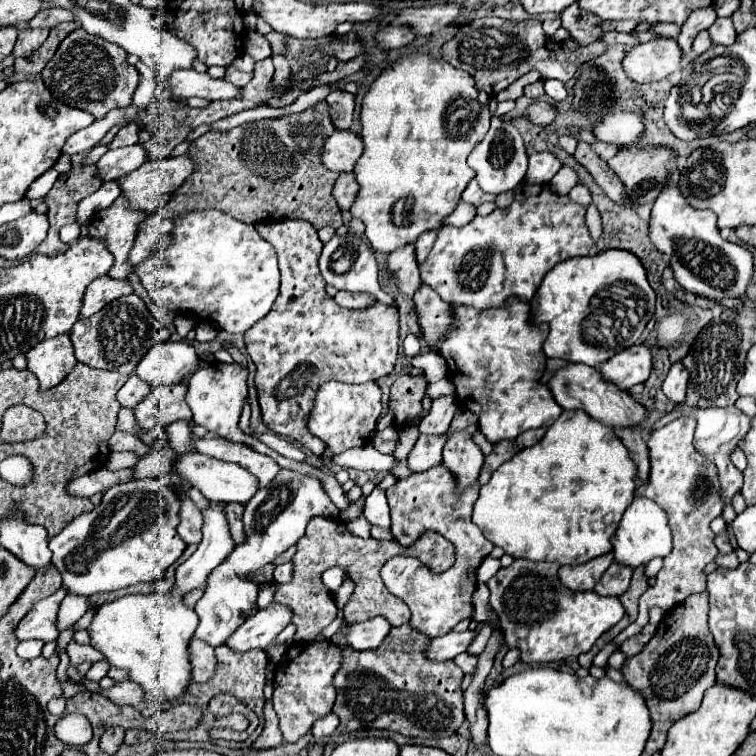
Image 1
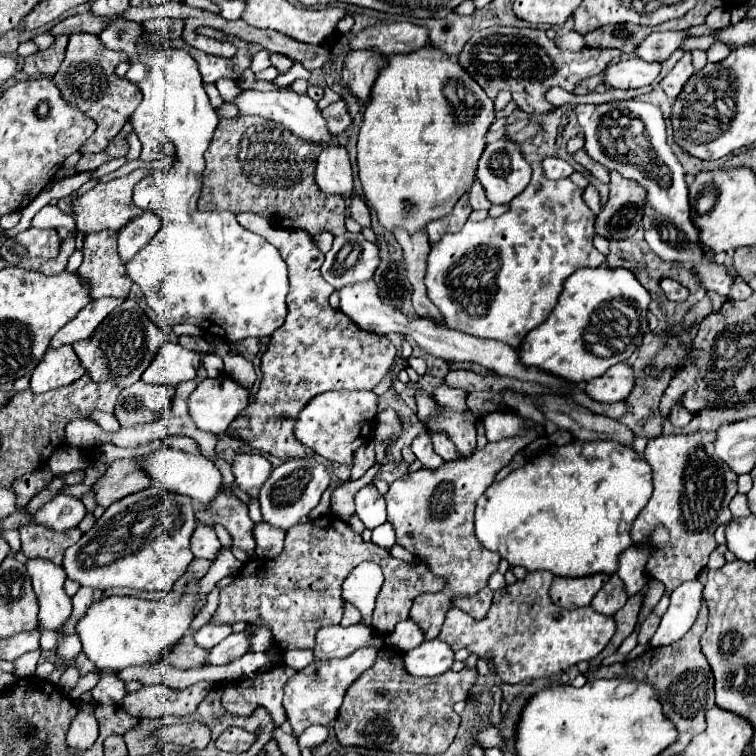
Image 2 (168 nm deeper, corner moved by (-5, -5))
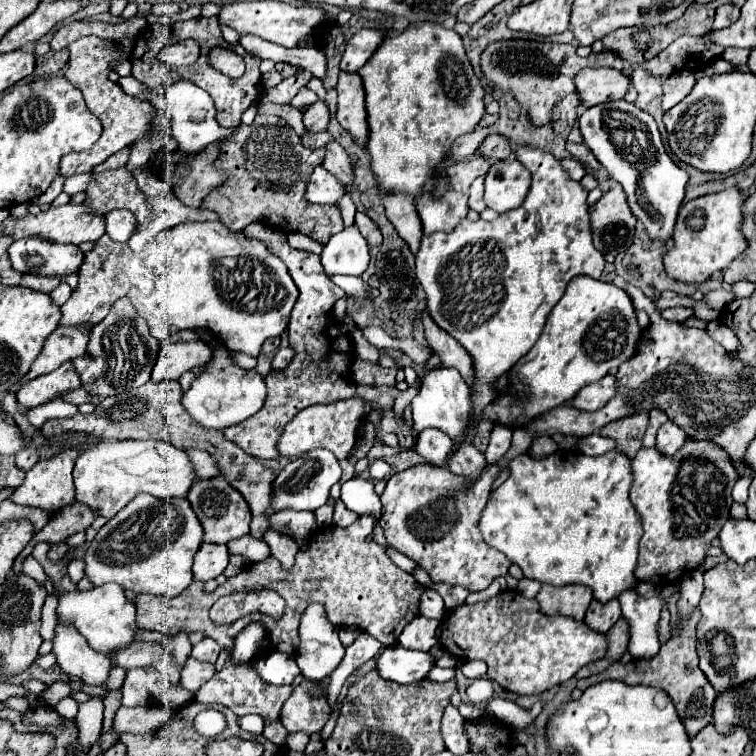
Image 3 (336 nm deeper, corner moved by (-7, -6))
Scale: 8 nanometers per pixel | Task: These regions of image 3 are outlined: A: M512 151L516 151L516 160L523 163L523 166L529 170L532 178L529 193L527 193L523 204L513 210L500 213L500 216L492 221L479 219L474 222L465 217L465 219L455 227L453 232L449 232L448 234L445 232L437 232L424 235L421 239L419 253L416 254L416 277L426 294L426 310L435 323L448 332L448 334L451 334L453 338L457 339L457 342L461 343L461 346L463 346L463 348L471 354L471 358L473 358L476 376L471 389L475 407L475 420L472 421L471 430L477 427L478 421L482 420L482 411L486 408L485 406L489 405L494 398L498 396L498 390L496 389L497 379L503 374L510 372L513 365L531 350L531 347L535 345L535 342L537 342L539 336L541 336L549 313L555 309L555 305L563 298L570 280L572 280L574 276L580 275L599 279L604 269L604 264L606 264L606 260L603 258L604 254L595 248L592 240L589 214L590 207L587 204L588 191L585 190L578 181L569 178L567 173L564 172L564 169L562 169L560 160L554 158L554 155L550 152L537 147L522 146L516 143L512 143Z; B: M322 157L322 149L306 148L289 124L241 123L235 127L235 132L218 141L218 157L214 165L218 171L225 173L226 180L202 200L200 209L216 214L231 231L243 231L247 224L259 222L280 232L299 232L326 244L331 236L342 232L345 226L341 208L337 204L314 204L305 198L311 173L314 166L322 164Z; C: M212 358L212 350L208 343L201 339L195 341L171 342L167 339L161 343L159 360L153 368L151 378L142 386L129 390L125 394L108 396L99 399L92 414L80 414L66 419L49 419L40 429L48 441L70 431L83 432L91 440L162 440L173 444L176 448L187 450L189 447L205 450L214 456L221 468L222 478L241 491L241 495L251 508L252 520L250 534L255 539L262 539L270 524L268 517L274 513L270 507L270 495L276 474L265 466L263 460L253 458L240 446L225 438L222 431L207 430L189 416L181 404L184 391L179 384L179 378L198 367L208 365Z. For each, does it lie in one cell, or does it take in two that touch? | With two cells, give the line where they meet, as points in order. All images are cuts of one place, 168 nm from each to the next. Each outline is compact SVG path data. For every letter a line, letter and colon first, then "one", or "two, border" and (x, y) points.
A: one
B: one
C: two, border (150, 379), (155, 381), (164, 379), (178, 380)

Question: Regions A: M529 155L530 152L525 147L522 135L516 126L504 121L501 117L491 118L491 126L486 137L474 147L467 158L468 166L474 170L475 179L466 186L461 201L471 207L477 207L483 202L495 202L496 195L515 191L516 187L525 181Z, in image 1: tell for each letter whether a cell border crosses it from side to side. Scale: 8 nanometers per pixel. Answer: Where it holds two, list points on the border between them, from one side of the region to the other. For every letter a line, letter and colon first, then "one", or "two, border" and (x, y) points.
A: two, border (475, 178), (478, 186), (483, 191), (495, 195)

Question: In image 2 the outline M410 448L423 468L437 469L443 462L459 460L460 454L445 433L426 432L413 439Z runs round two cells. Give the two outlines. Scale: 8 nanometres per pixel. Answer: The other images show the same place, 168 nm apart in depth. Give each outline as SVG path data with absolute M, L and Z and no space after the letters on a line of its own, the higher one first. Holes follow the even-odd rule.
M428 432L417 435L417 437L413 439L410 448L415 454L415 457L423 465L423 468L437 469L443 465L444 461L442 457L437 455L437 452L434 451L433 440Z
M428 432L433 440L434 451L437 455L442 457L444 462L459 460L460 454L457 451L455 444L451 439L448 439L445 433L441 432Z

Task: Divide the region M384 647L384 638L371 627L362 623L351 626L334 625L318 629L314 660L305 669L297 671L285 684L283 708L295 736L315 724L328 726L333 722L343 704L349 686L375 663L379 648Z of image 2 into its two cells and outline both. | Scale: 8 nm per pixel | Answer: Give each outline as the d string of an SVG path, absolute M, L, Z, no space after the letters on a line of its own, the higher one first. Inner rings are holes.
M362 623L351 626L334 625L318 629L315 646L312 648L314 660L325 662L334 658L350 656L363 647L384 647L384 638L371 627Z
M363 647L351 653L350 656L334 658L325 662L313 660L305 669L297 671L285 684L283 708L295 736L301 735L305 729L315 724L328 726L333 722L339 708L343 704L349 686L363 675L375 663L379 648Z

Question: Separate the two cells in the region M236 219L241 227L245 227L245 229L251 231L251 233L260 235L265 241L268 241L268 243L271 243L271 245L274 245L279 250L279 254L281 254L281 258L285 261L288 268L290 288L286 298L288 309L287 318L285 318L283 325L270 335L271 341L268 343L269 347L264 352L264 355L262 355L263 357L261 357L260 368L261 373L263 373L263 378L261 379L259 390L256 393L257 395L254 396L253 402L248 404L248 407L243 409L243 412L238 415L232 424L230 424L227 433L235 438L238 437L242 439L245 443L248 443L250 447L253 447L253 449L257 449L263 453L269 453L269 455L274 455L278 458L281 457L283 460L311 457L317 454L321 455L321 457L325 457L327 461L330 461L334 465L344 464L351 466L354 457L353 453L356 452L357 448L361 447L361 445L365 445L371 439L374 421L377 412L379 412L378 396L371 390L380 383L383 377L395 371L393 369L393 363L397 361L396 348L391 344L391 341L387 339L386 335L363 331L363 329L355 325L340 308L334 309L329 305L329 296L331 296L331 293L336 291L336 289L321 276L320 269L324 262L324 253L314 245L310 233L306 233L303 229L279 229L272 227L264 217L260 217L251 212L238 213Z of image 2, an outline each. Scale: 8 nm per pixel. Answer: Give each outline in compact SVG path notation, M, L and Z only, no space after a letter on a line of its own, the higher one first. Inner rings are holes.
M251 212L238 213L236 219L241 227L260 235L279 250L288 268L290 288L286 298L287 318L283 325L270 335L269 347L261 357L260 368L263 378L257 395L254 396L253 402L248 404L248 407L243 409L243 412L230 424L227 433L242 439L253 449L281 457L283 460L315 456L314 451L302 445L295 438L294 427L299 412L313 397L326 391L373 390L383 377L395 371L393 363L397 361L396 348L386 335L363 331L340 308L334 309L329 305L329 296L336 289L321 276L320 269L324 262L324 253L314 245L310 233L306 233L303 229L272 227L264 217Z
M336 390L317 395L299 412L295 422L295 438L317 455L334 465L352 465L353 453L371 439L379 412L378 396L371 390Z

